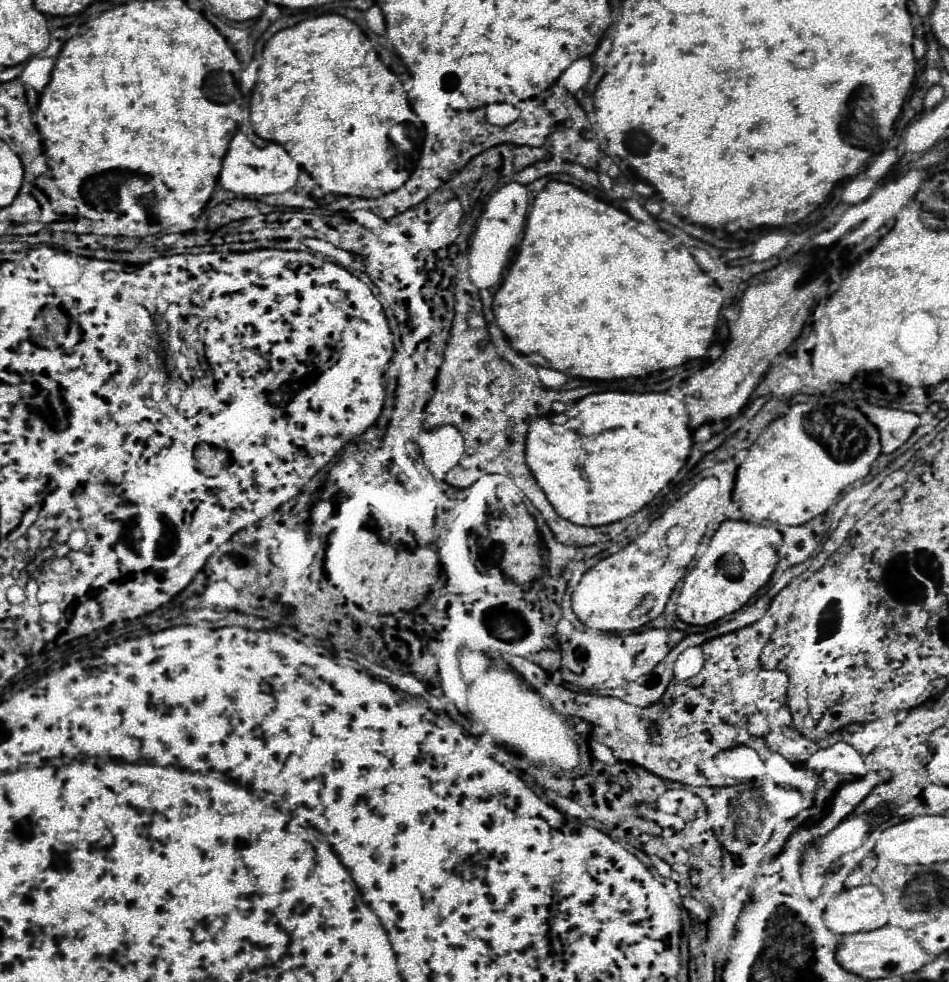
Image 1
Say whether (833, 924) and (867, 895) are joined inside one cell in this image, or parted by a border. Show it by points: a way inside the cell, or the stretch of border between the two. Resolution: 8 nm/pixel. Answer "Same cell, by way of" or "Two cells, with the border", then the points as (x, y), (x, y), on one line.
Same cell, by way of (857, 918)

